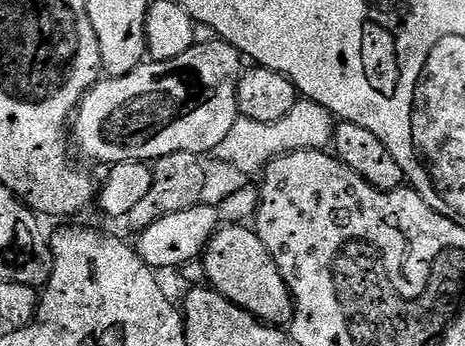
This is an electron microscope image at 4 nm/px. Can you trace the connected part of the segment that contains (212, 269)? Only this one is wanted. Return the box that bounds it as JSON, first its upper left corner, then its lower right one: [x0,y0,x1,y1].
[202,224,294,328]

